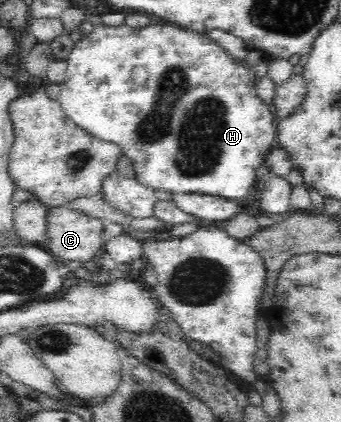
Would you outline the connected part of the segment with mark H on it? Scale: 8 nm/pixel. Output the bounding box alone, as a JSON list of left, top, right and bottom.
[59,22,277,201]

